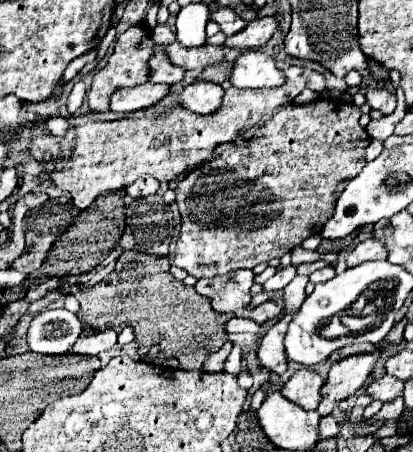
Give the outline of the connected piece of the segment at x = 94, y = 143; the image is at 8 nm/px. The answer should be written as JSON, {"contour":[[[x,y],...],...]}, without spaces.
{"contour":[[[286,61],[280,63],[286,75],[286,83],[278,89],[236,89],[230,87],[222,105],[210,115],[194,115],[182,107],[172,107],[156,117],[142,119],[118,119],[118,121],[90,121],[86,115],[76,117],[76,145],[62,171],[50,173],[50,181],[72,195],[78,209],[86,209],[98,195],[106,191],[118,191],[134,183],[140,175],[152,175],[160,183],[170,183],[182,173],[192,171],[210,157],[216,147],[228,145],[234,137],[256,127],[262,117],[270,115],[280,105],[292,101],[306,87],[312,91],[324,89],[324,75],[318,71],[302,69]]]}

